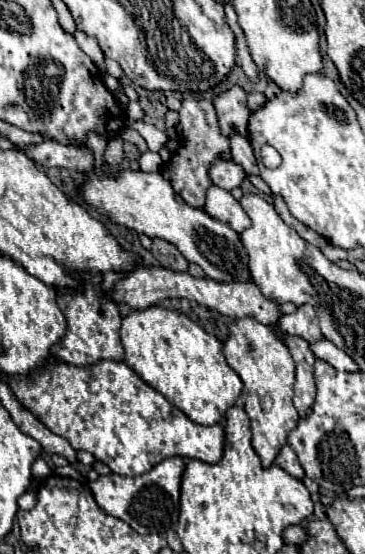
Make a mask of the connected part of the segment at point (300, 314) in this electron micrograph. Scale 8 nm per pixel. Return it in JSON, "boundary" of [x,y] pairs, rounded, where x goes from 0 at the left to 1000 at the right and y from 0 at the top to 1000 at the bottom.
{"boundary":[[[827,551],[827,554],[811,558],[805,565],[773,569],[773,572],[762,576],[762,587],[767,587],[767,594],[773,594],[784,605],[827,608],[827,612],[838,612],[844,619],[860,619],[860,616],[877,616],[877,612],[882,612],[866,561],[860,561],[849,551]]]}

